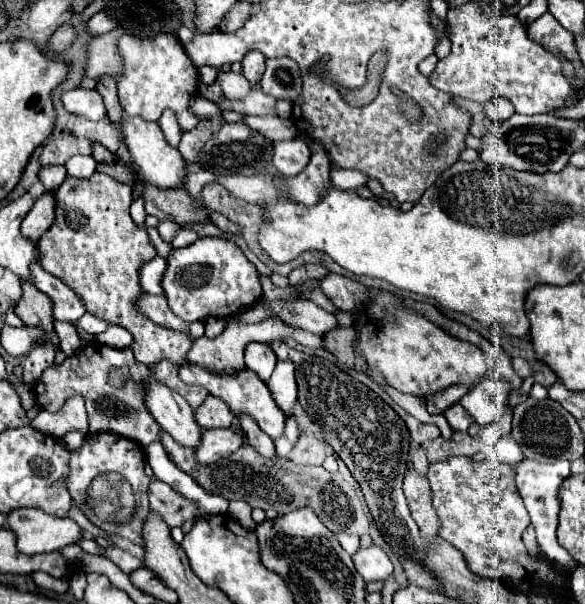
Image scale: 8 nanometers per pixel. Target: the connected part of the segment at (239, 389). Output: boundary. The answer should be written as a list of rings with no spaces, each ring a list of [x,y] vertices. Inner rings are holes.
[[[186,363],[178,369],[180,373],[180,381],[182,383],[188,383],[188,385],[200,385],[204,389],[208,389],[210,395],[222,399],[230,411],[234,413],[236,419],[240,419],[242,415],[248,415],[250,419],[254,419],[258,423],[258,427],[272,439],[278,439],[282,437],[284,433],[284,421],[286,421],[286,415],[280,411],[280,407],[274,403],[272,395],[270,395],[270,389],[266,387],[266,383],[250,369],[240,369],[236,373],[212,373],[200,365],[194,365],[194,363]]]

